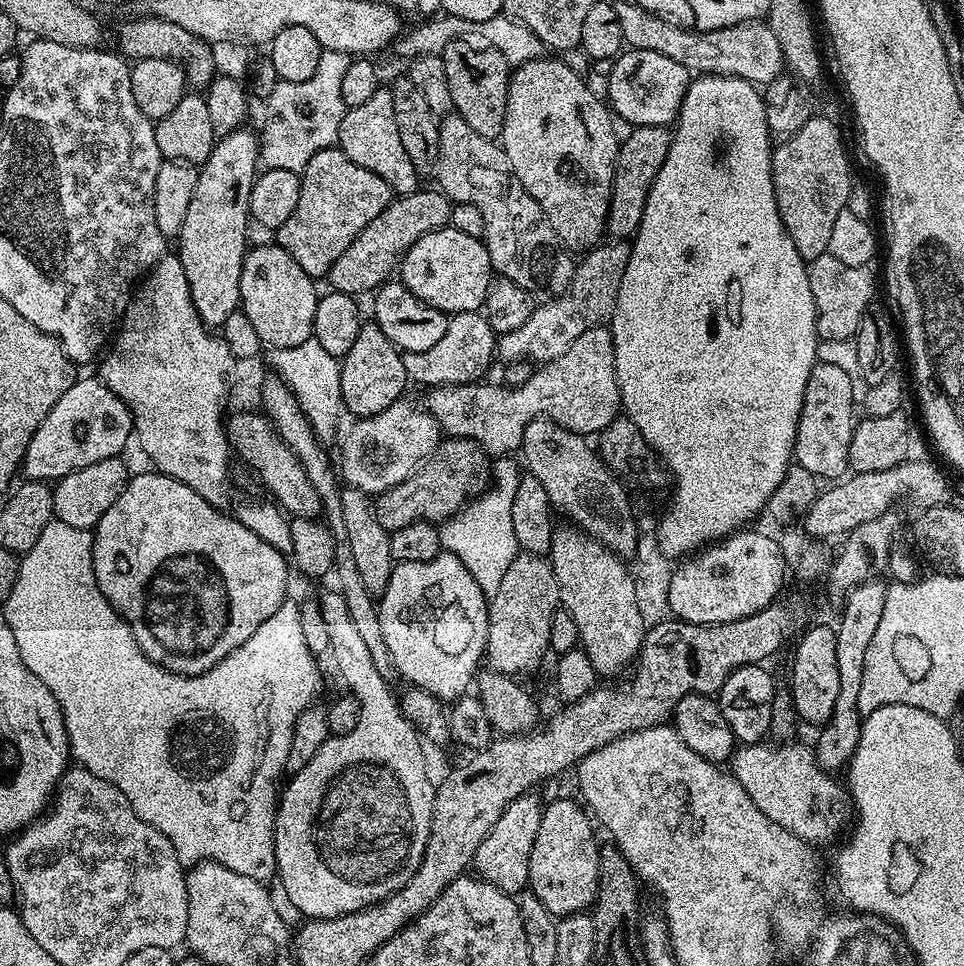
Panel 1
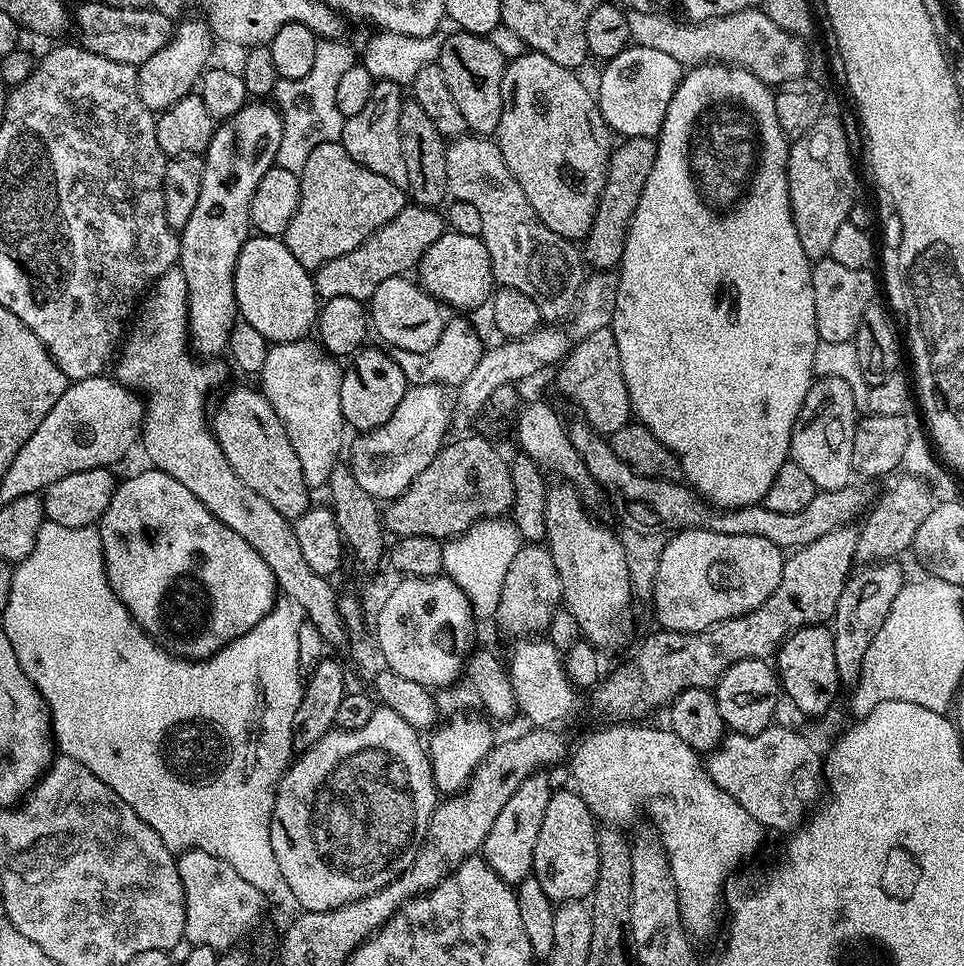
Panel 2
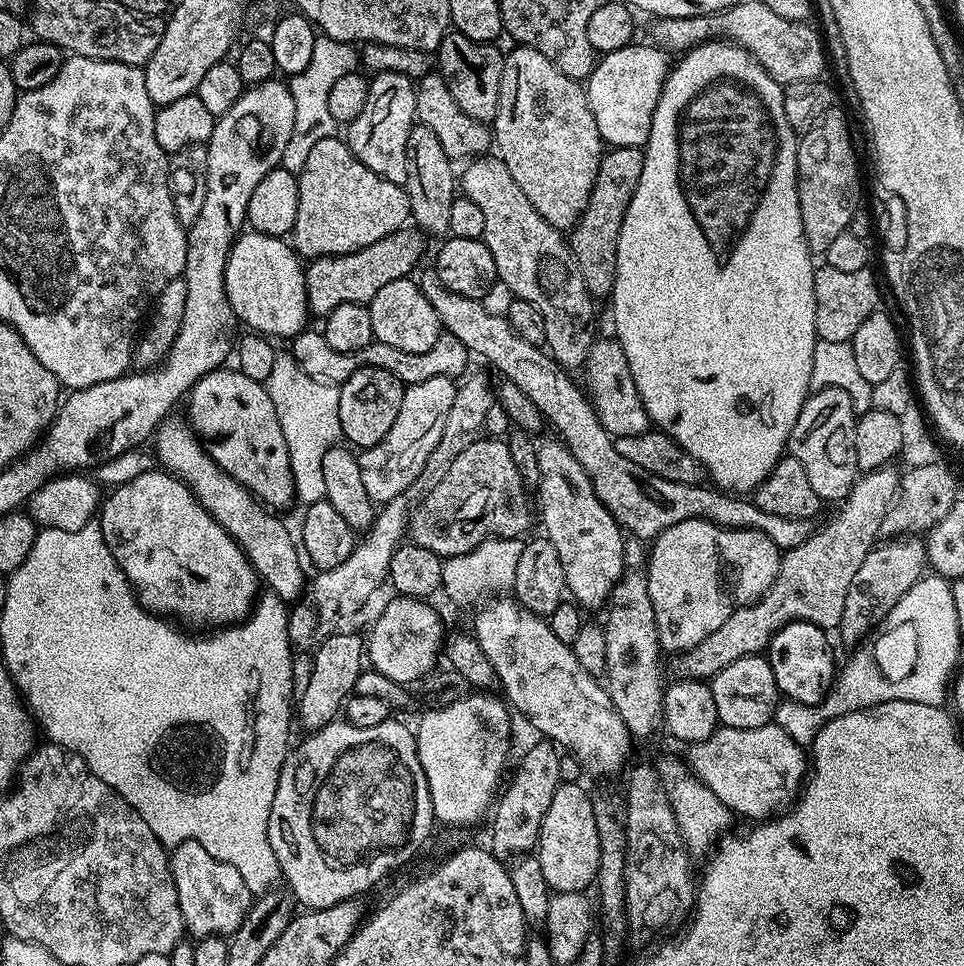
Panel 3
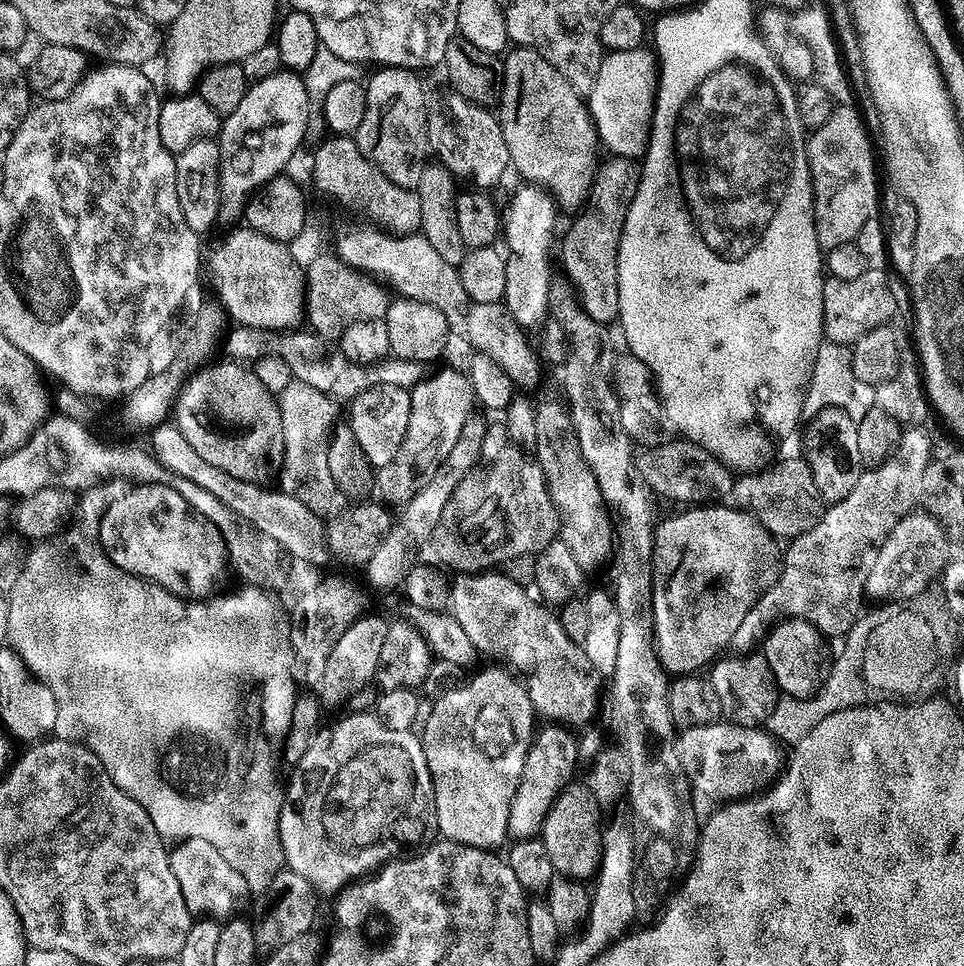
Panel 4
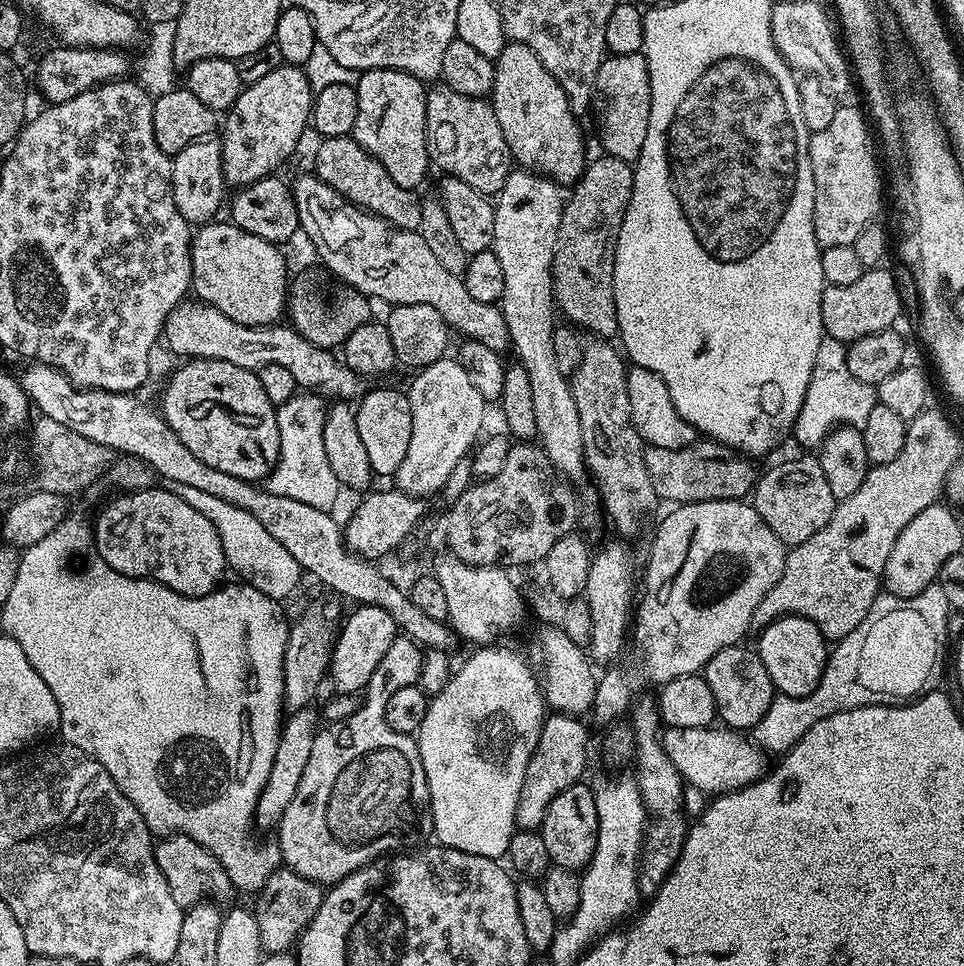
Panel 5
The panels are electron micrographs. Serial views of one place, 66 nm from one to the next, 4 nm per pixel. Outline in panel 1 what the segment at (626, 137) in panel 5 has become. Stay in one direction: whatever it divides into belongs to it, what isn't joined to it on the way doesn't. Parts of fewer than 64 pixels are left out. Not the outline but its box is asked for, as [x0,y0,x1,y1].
[607,48,690,128]

